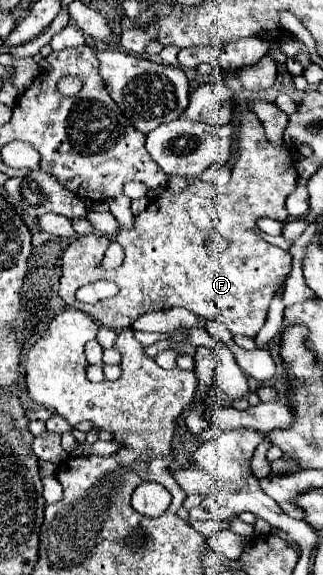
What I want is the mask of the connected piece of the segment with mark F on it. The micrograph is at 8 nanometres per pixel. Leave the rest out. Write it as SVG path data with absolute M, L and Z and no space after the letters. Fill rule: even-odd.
M243 112L243 114L241 114L239 124L237 124L237 138L235 138L235 142L237 142L237 160L235 160L233 166L230 164L221 166L213 164L199 175L185 176L183 178L187 182L187 188L183 188L181 191L175 191L173 188L168 188L168 186L165 185L163 188L157 188L148 192L149 206L147 206L147 210L145 210L143 214L135 216L131 230L121 228L121 230L117 232L116 241L125 248L125 260L123 260L123 264L121 264L119 268L115 268L115 270L103 270L97 262L93 262L93 264L91 264L93 268L89 270L89 258L85 258L85 254L89 256L89 250L95 250L95 248L89 248L89 242L93 240L93 236L87 234L87 236L81 236L81 238L73 240L73 242L67 246L67 248L69 248L69 288L59 288L57 294L59 294L61 298L63 298L63 296L73 296L77 288L81 288L81 286L85 286L85 284L89 284L89 282L95 282L95 280L105 278L105 280L113 280L113 282L119 286L119 294L117 294L115 298L111 298L111 300L103 300L103 302L97 302L95 306L87 306L85 310L87 310L91 316L95 316L95 320L97 320L99 324L103 324L103 326L107 326L107 328L125 330L125 328L131 328L133 322L135 322L141 314L145 314L145 312L167 310L167 308L173 308L173 306L183 306L183 308L189 308L191 312L197 312L199 316L205 316L205 318L223 322L233 334L243 334L243 336L255 338L257 332L261 330L265 318L267 318L267 308L269 308L271 300L273 300L275 294L281 290L285 278L287 278L289 272L291 272L291 260L293 260L289 252L285 252L285 250L281 250L281 248L277 248L277 246L271 246L269 242L265 242L265 240L259 236L257 220L259 220L259 218L273 218L273 220L281 220L281 222L287 220L289 214L287 214L287 210L285 210L285 200L287 200L287 196L289 196L289 194L295 190L295 186L297 186L297 170L295 170L295 160L293 160L293 148L291 148L287 142L283 142L283 144L273 144L273 142L269 142L269 138L267 138L265 132L263 132L263 124L261 124L259 118L255 116L255 112ZM213 230L219 230L225 238L229 238L231 246L229 246L227 252L223 252L223 254L213 254L209 248L205 248L205 238L207 238L207 234L213 232Z

